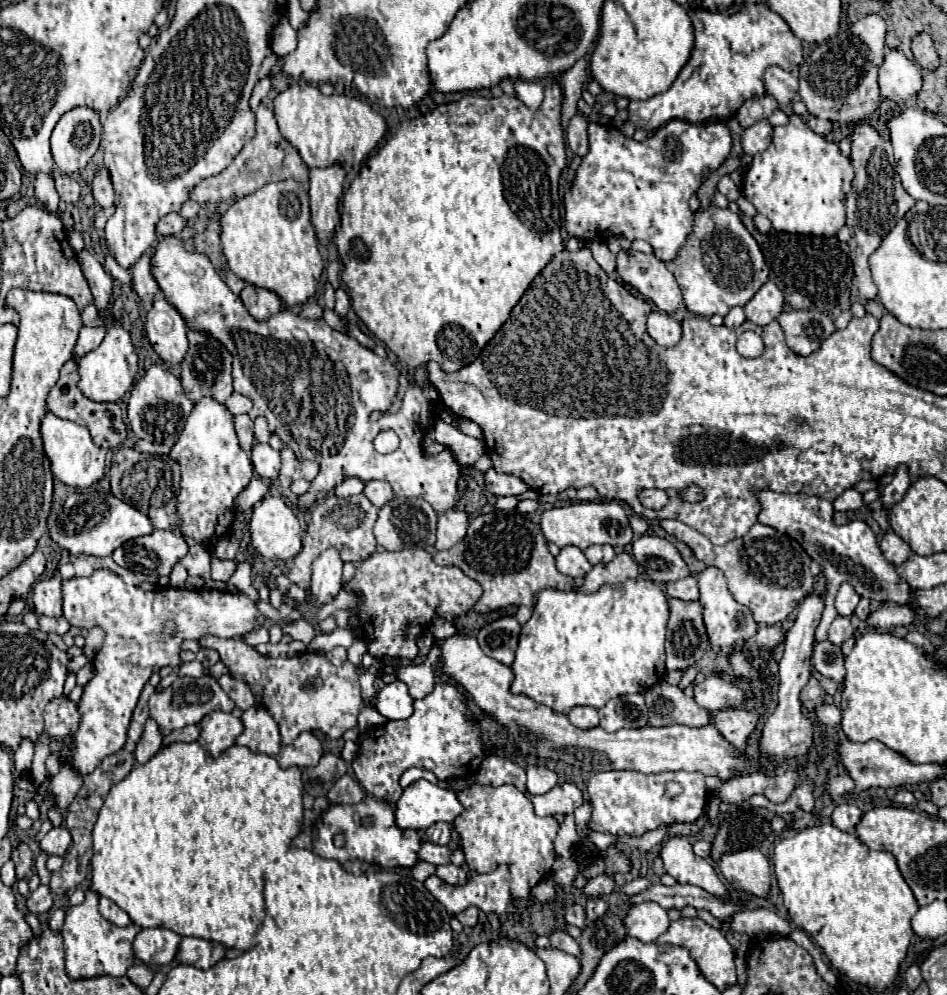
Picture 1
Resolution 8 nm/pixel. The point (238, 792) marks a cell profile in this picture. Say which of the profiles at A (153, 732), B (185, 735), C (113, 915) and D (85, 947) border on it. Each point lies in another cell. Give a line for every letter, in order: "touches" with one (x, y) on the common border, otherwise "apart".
A: touches (150, 758)
B: touches (181, 741)
C: touches (119, 907)
D: touches (95, 890)

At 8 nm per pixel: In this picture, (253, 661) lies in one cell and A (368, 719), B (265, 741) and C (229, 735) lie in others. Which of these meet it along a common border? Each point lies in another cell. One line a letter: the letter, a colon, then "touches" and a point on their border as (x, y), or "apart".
A: touches (358, 714)
B: touches (273, 720)
C: apart

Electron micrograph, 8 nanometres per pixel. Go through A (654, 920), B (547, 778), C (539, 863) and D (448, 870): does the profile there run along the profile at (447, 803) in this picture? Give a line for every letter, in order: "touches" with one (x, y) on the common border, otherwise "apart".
A: apart
B: apart
C: touches (461, 804)
D: apart

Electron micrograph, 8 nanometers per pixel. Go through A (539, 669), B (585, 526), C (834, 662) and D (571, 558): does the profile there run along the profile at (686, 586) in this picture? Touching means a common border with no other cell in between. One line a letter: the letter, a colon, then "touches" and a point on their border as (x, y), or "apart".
A: touches (664, 592)
B: apart
C: apart
D: apart

